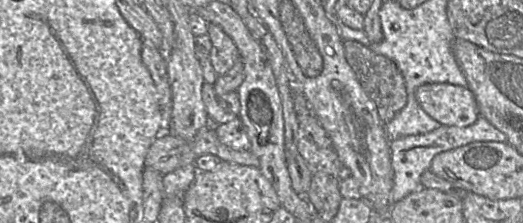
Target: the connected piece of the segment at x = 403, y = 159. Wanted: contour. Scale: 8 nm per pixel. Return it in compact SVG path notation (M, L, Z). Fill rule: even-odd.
M485 117L479 118L470 126L444 126L425 134L409 135L390 142L391 165L393 168L393 204L421 187L420 176L430 169L432 159L439 153L456 149L473 142L507 142L504 133L494 127Z

